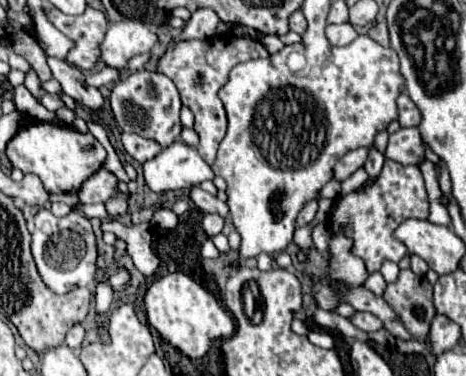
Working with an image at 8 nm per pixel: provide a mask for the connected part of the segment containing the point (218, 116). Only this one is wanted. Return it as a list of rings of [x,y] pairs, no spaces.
[[[228,33],[228,35],[214,35],[204,41],[184,41],[182,45],[168,49],[158,59],[156,71],[164,73],[166,77],[174,81],[182,97],[182,103],[188,105],[194,113],[194,131],[200,137],[196,151],[208,165],[214,163],[218,145],[222,137],[226,135],[226,111],[222,109],[222,101],[218,101],[218,89],[226,83],[226,77],[234,65],[248,61],[248,59],[266,57],[266,55],[268,51],[260,43],[256,43],[256,39],[236,37]]]

